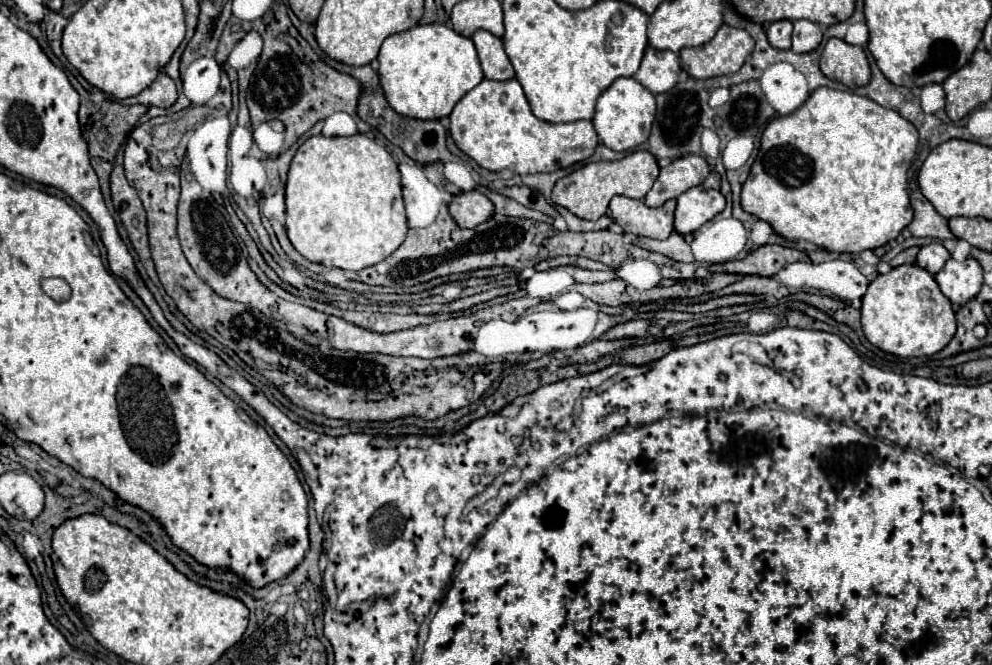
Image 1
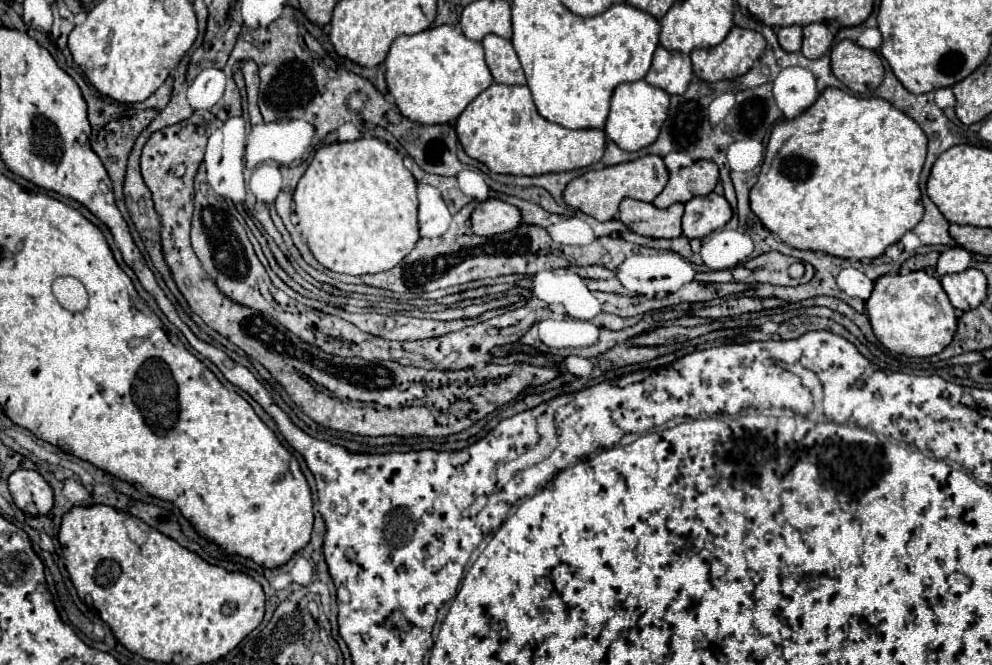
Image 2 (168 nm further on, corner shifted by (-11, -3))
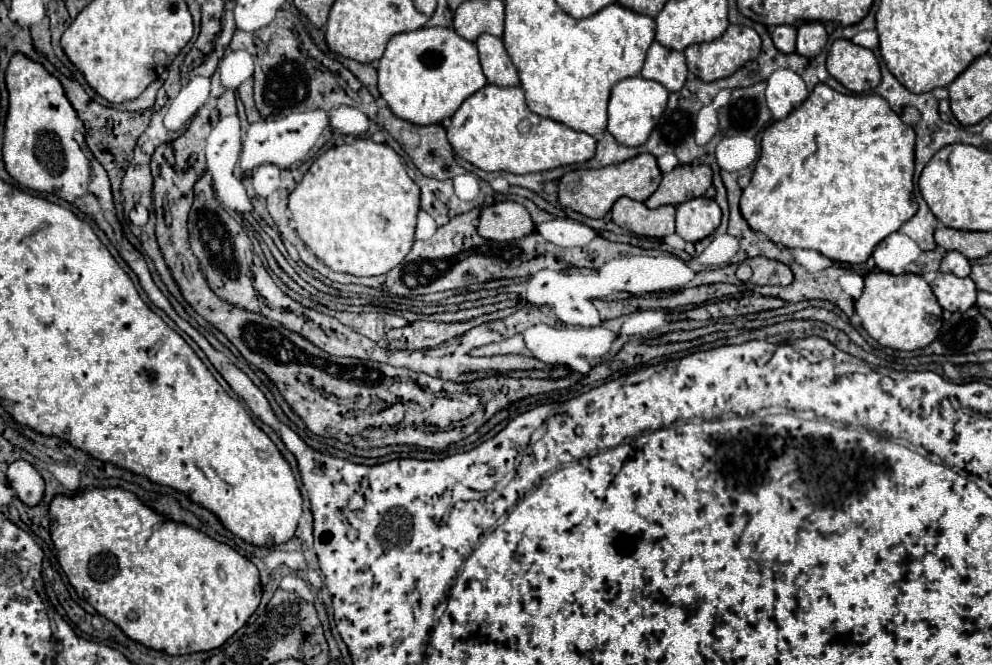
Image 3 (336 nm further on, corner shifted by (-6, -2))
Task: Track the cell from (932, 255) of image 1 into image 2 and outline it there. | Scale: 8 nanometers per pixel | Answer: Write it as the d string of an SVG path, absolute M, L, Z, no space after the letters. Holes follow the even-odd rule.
M960 246L948 248L938 258L936 276L944 276L944 274L954 274L954 272L966 270L970 266L970 258L972 258L972 254L968 250L964 250L964 248L960 248Z

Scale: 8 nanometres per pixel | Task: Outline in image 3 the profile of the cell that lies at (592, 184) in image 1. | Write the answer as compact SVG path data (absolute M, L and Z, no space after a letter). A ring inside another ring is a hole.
M641 153L629 161L623 161L619 165L601 167L601 169L575 169L567 171L559 181L559 203L567 209L573 209L585 217L601 219L611 211L611 205L627 195L635 201L649 199L661 183L661 171L657 167L657 161L651 153Z

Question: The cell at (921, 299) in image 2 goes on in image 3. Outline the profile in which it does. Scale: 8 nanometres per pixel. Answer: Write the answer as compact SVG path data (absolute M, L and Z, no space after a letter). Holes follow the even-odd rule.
M869 273L865 277L863 295L855 301L855 311L861 317L863 329L879 341L883 347L899 349L899 351L915 351L927 347L931 339L939 333L941 327L941 307L935 303L935 295L931 295L929 283L921 275L903 273L903 275L887 275L887 273Z

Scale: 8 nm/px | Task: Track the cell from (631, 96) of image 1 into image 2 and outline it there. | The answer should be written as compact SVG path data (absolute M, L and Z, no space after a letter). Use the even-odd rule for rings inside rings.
M646 80L620 84L612 96L610 114L604 126L606 136L626 152L636 152L650 146L658 138L660 128L668 116L668 100L670 96L664 90L650 86Z

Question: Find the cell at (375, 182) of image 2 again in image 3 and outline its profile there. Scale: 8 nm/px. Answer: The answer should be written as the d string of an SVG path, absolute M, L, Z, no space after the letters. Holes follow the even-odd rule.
M357 139L355 143L345 143L341 147L329 149L327 153L319 155L313 165L309 167L309 171L305 173L305 177L301 179L301 183L295 187L295 191L289 195L289 211L291 211L291 219L295 223L297 235L303 239L303 243L315 253L315 257L319 257L329 269L333 271L341 271L341 273L349 273L349 275L357 275L357 277L373 277L373 275L383 275L387 271L391 271L393 267L397 267L405 255L411 251L413 247L413 237L415 237L415 223L417 223L417 213L419 213L419 185L407 175L405 165L401 161L401 157L385 143L373 143L371 139Z

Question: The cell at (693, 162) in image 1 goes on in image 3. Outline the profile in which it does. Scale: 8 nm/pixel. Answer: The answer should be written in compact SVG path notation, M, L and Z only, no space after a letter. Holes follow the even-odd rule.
M679 165L669 173L663 173L659 189L645 201L649 209L661 205L677 207L683 201L703 197L711 187L711 169L707 165Z

